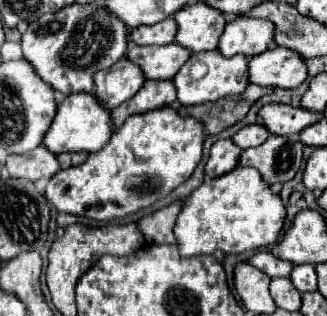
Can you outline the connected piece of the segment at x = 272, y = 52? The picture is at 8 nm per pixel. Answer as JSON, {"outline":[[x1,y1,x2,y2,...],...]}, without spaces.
{"outline":[[272,47,262,55,254,55,248,63,248,81,260,87,294,89,306,79,306,65,292,51]]}

